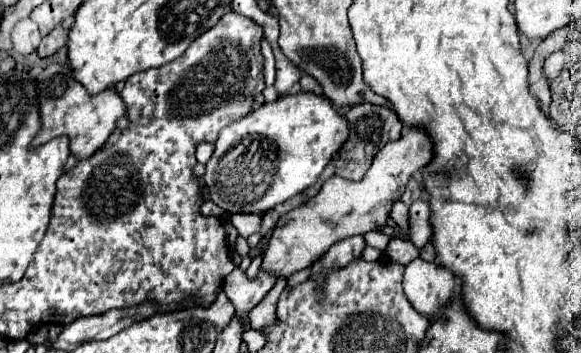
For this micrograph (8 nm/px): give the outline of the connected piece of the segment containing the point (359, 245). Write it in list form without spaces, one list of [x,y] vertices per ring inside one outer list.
[[[352,235],[346,237],[338,243],[334,243],[320,259],[316,259],[310,267],[310,275],[316,281],[316,289],[314,295],[316,299],[322,303],[324,301],[324,281],[326,275],[336,271],[336,269],[344,269],[344,265],[348,265],[350,261],[362,257],[362,251],[366,249],[366,239],[364,235]]]

